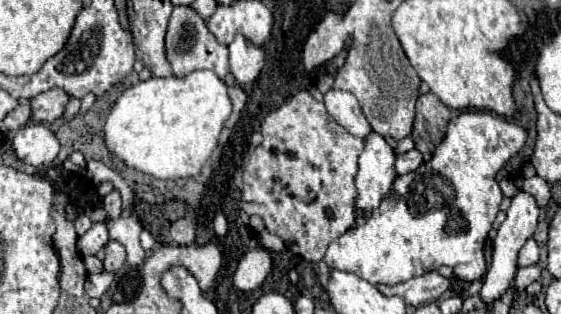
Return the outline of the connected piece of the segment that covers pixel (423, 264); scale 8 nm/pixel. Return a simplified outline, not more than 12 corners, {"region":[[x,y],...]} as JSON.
{"region":[[452,118],[430,162],[326,250],[394,286],[486,274],[494,176],[526,130]]}

